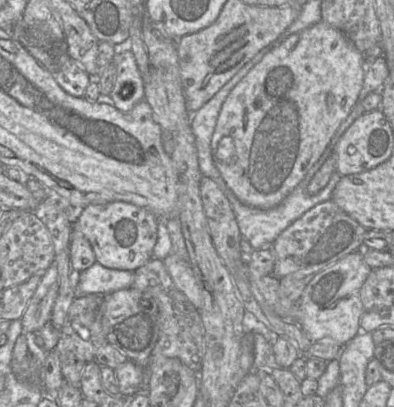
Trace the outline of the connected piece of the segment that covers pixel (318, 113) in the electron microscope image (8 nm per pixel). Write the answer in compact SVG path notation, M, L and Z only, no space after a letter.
M320 21L290 35L280 46L268 52L232 89L217 120L211 152L221 177L241 203L263 210L271 209L295 189L356 104L365 69L363 53L339 30Z

